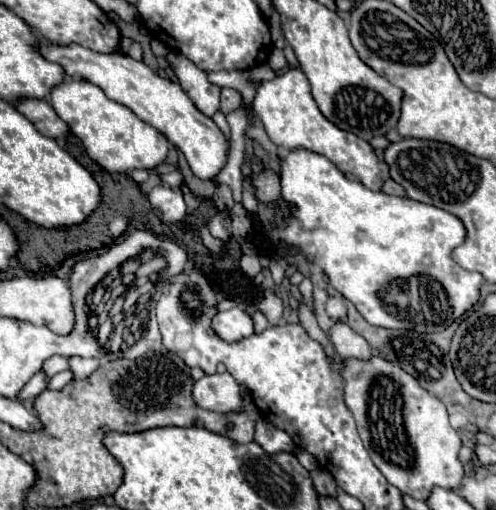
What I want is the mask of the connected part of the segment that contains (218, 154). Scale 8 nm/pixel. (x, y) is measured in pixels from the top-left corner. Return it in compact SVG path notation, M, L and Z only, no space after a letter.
M42 41L40 51L44 53L46 59L60 63L66 69L66 75L70 77L82 75L90 83L98 85L112 101L126 105L128 109L136 113L138 119L146 121L148 125L158 129L162 135L166 135L168 141L184 153L192 173L198 179L214 181L220 169L226 165L230 143L226 141L222 131L216 127L216 123L196 109L196 105L188 99L188 95L182 91L178 83L172 83L170 79L156 75L142 61L134 61L132 57L120 55L120 53L104 55L92 49L86 49L82 45L60 47L60 45L50 45L46 41Z

